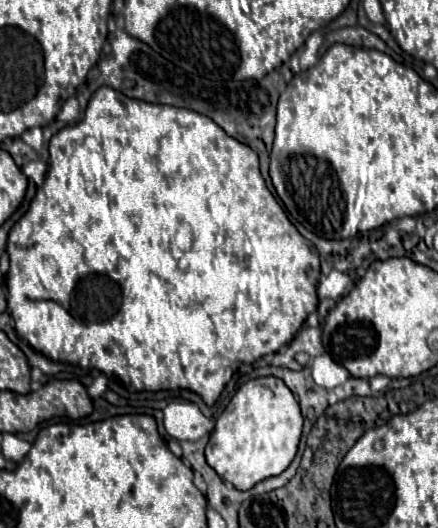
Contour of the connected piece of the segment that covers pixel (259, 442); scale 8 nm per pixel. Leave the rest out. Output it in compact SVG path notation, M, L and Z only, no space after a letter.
M257 377L243 383L231 403L215 421L215 429L205 447L207 463L217 475L239 491L251 489L255 483L283 473L297 453L301 439L303 415L291 389L277 377Z

